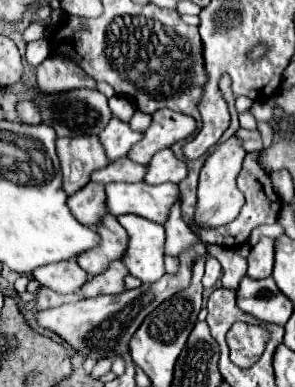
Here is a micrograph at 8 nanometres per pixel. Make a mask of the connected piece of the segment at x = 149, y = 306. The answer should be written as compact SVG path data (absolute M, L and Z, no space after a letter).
M198 239L194 245L190 245L184 253L178 255L180 265L174 275L164 275L156 283L144 283L138 289L124 291L118 295L100 295L94 299L82 299L78 303L68 303L54 309L38 311L36 319L42 327L58 333L84 357L96 357L96 359L116 357L128 351L130 337L136 333L136 329L140 327L140 323L148 313L152 313L168 297L180 293L180 289L188 289L192 279L192 257L200 257L200 253L208 253L206 243L202 239Z

